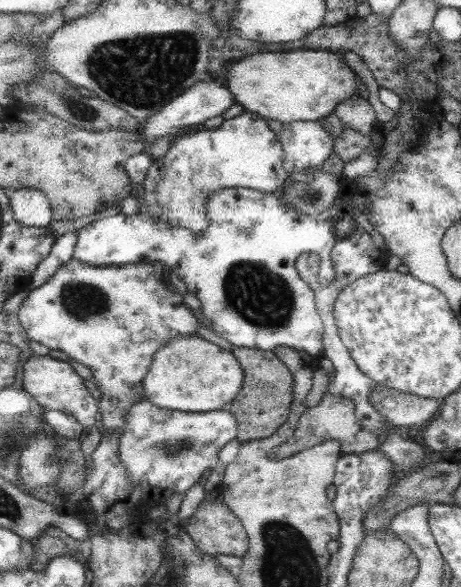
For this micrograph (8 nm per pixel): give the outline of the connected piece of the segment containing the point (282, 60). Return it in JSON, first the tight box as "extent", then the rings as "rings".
{"extent":[225,49,358,123],"rings":[[[325,49],[277,52],[243,56],[229,70],[225,68],[227,88],[235,102],[260,117],[280,123],[309,122],[329,116],[339,102],[358,92],[357,74],[346,64],[342,54]]]}

